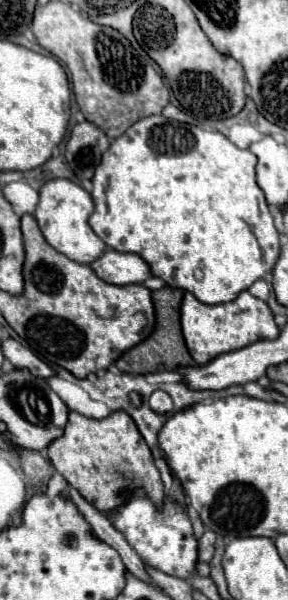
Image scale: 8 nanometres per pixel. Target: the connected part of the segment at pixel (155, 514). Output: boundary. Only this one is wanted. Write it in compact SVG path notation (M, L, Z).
M135 491L123 507L109 515L113 525L125 535L127 543L137 551L137 555L151 567L175 575L179 579L189 579L197 567L197 539L191 529L191 521L185 511L165 501L163 509L155 509L155 505L145 497L145 491Z

